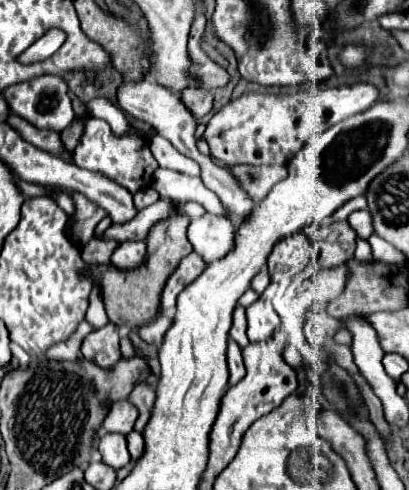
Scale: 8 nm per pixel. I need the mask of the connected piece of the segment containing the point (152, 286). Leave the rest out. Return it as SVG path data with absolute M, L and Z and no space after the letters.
M174 213L174 215L166 217L164 221L158 221L158 225L154 225L148 231L146 263L138 265L136 269L122 271L122 269L116 269L112 263L86 267L86 273L90 275L90 279L98 281L98 285L102 289L104 307L106 307L106 313L112 323L116 323L118 327L126 325L128 329L136 329L156 315L158 305L160 305L160 293L162 293L166 279L178 267L180 259L192 251L190 241L186 237L188 225L190 225L190 217L184 213Z

